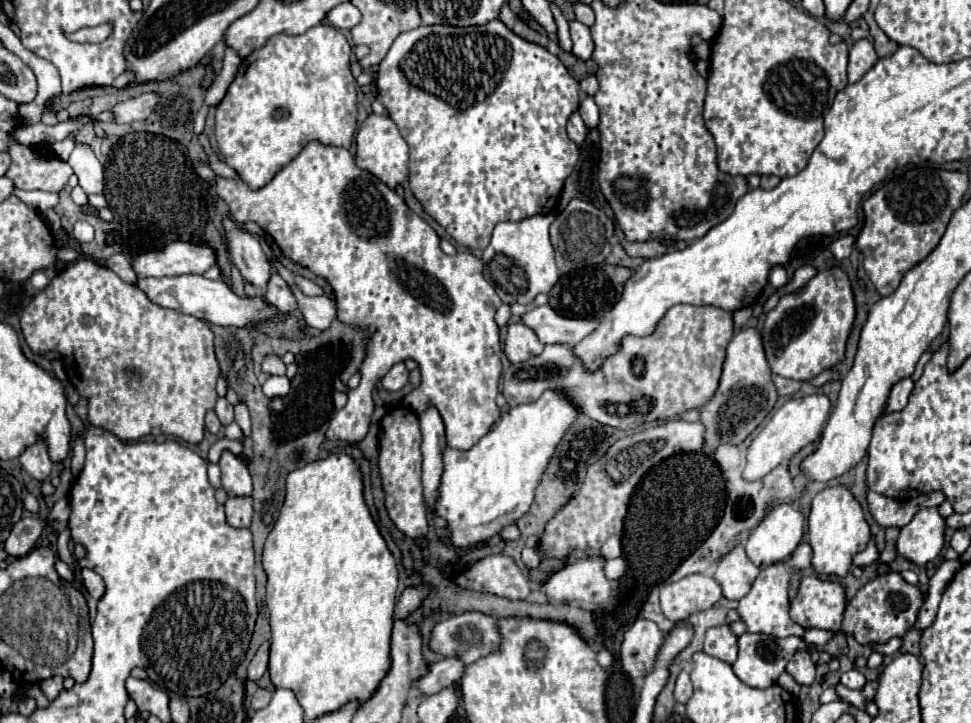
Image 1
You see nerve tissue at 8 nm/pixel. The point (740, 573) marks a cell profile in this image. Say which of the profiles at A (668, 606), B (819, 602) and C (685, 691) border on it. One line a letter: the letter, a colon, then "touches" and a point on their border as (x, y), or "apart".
A: touches (719, 585)
B: apart
C: apart

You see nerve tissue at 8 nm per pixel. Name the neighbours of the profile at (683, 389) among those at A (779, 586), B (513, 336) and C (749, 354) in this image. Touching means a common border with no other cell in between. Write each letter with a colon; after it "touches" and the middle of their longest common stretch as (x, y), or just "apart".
A: apart
B: touches (529, 358)
C: touches (721, 372)

